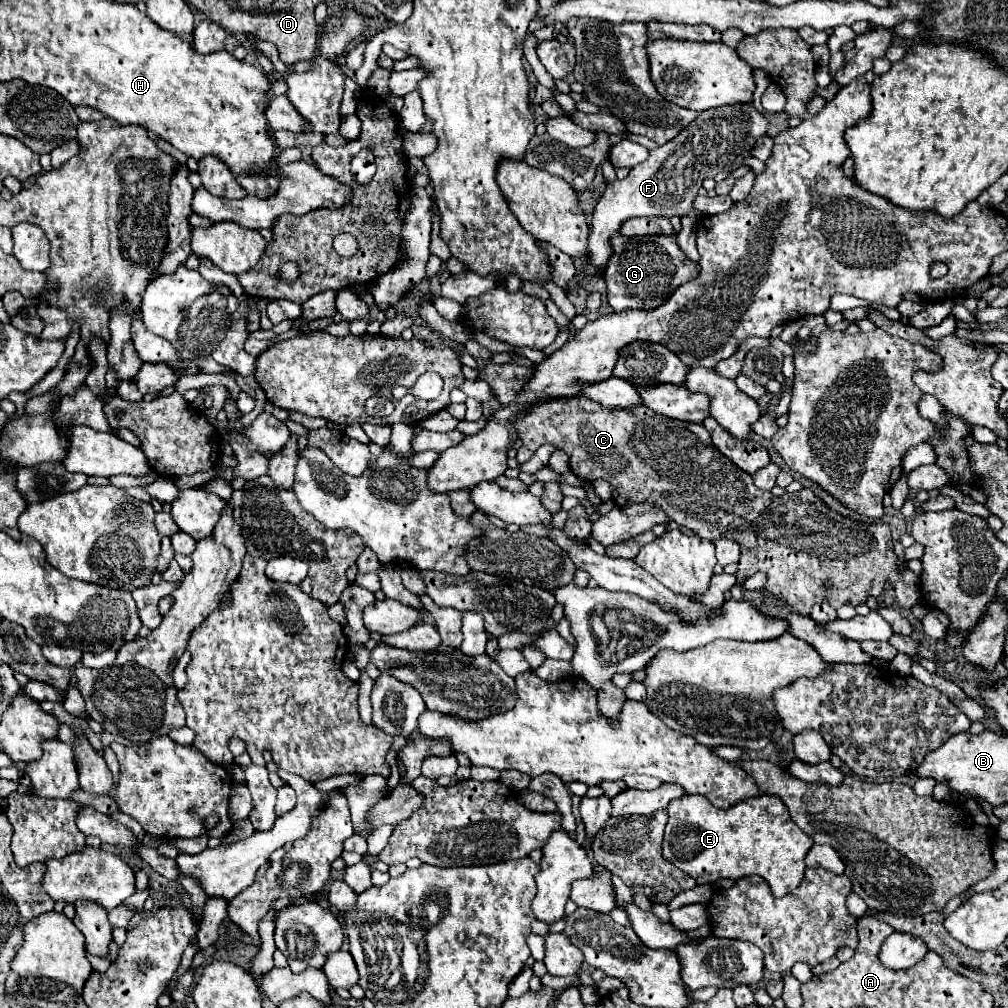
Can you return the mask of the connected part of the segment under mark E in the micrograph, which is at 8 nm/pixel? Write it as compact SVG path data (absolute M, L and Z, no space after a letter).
M683 795L681 799L673 799L673 803L669 803L669 823L663 839L663 857L691 875L699 885L709 885L717 879L759 875L771 887L773 895L783 897L797 889L797 883L801 883L807 869L805 855L811 847L813 839L793 823L789 811L785 811L785 805L775 795L757 795L743 799L727 811L713 807L703 795Z

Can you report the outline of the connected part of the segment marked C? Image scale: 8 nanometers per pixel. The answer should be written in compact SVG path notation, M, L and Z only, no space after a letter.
M573 397L555 401L551 399L531 407L525 415L517 415L515 427L523 441L523 447L517 455L519 463L529 461L543 443L551 443L569 455L571 471L581 481L609 481L617 507L645 501L657 503L671 517L671 521L695 531L695 535L701 539L715 541L719 537L729 537L737 541L741 547L737 584L741 584L749 575L763 571L769 577L765 589L785 599L801 615L809 615L811 607L821 601L829 601L833 609L839 609L845 603L857 607L861 603L867 603L869 597L879 597L887 581L893 583L899 607L911 609L921 601L919 575L907 569L905 563L893 553L891 527L887 523L865 525L845 519L825 507L809 489L775 497L753 487L751 475L735 467L723 453L713 447L711 435L701 423L669 419L655 411L649 411L645 405L637 407L637 411L621 411L613 407L601 407L587 397Z

